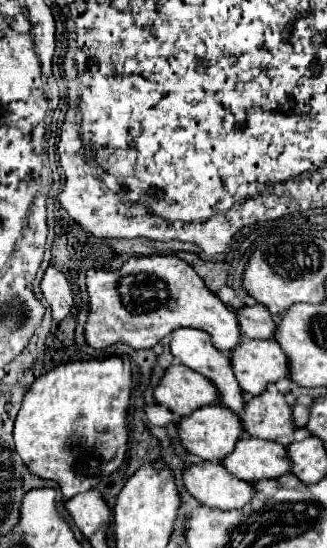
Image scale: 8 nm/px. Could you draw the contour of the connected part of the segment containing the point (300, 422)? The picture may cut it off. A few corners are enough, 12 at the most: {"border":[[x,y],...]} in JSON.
{"border":[[297,404],[293,420],[297,426],[305,426],[309,420],[309,404]]}

